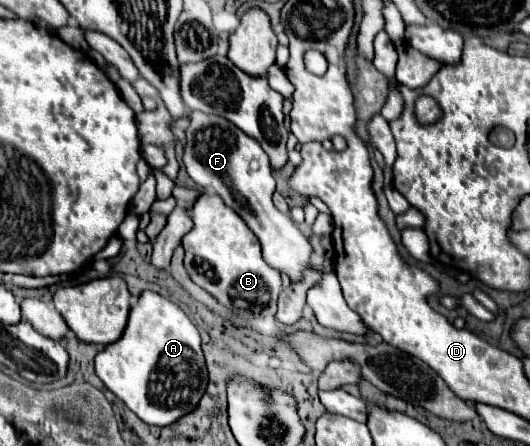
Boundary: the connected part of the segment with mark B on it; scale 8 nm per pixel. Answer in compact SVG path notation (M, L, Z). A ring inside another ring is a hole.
M202 193L196 203L186 209L186 215L194 223L182 237L182 247L186 251L184 267L190 279L242 319L274 315L282 289L280 273L274 273L274 269L262 261L258 239L238 213L226 207L218 195Z

